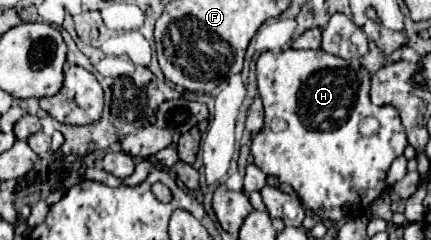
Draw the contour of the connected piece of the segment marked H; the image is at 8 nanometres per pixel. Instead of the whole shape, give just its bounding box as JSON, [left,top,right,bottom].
[250,48,408,220]

